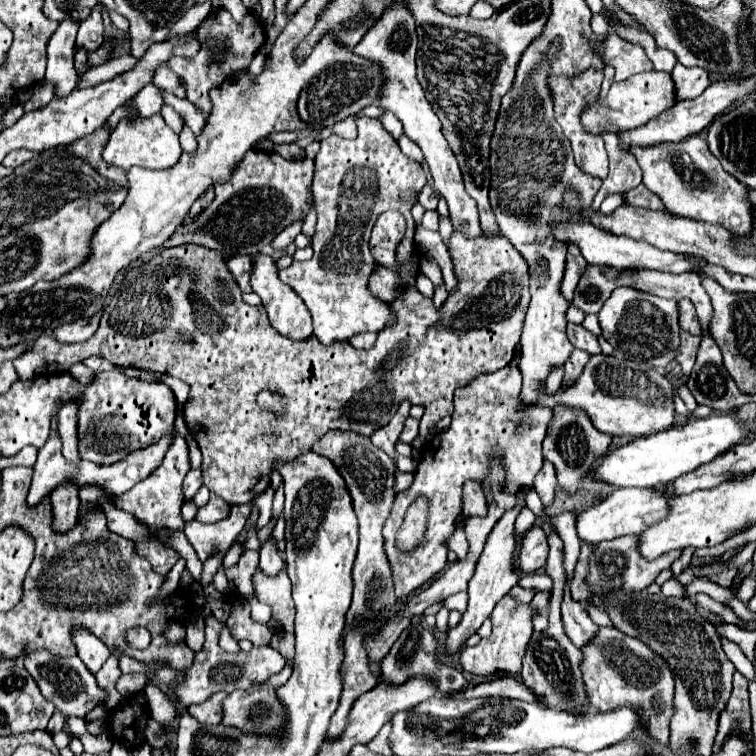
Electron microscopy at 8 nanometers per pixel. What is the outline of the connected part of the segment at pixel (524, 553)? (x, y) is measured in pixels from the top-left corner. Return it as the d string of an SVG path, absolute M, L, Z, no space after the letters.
M540 524L532 526L520 540L518 548L518 570L522 572L536 572L546 564L549 545L546 532Z

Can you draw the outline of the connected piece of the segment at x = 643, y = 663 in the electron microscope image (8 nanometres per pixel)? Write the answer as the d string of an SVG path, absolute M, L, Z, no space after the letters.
M600 626L590 644L582 646L580 672L586 686L586 698L592 706L606 712L616 706L630 706L648 726L648 732L668 744L670 700L674 696L674 678L668 664L638 638L618 632L614 626Z

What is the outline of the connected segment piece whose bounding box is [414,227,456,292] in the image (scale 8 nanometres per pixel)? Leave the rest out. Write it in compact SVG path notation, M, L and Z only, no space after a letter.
M416 227L414 240L421 252L428 253L424 255L436 258L436 262L442 268L446 290L452 292L456 288L454 272L452 272L452 260L450 260L450 254L448 254L439 232L429 231L424 228L417 229Z

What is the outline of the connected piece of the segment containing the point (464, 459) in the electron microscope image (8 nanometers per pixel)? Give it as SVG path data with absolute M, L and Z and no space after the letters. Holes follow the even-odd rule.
M509 364L497 372L482 374L471 380L468 386L455 390L454 414L450 428L446 432L436 434L428 442L414 474L414 484L408 490L396 494L390 520L386 520L386 554L394 572L396 596L400 600L404 600L410 592L420 588L426 580L436 576L446 566L446 540L454 534L456 520L462 514L462 486L466 480L482 482L486 470L492 470L492 462L500 458L500 464L506 470L504 492L516 494L522 484L534 484L534 478L544 462L542 440L546 436L548 422L552 420L552 410L540 406L520 406L521 387L522 376L519 368ZM418 496L428 500L428 522L424 542L412 548L410 552L402 552L396 546L396 534L404 522L406 510Z

